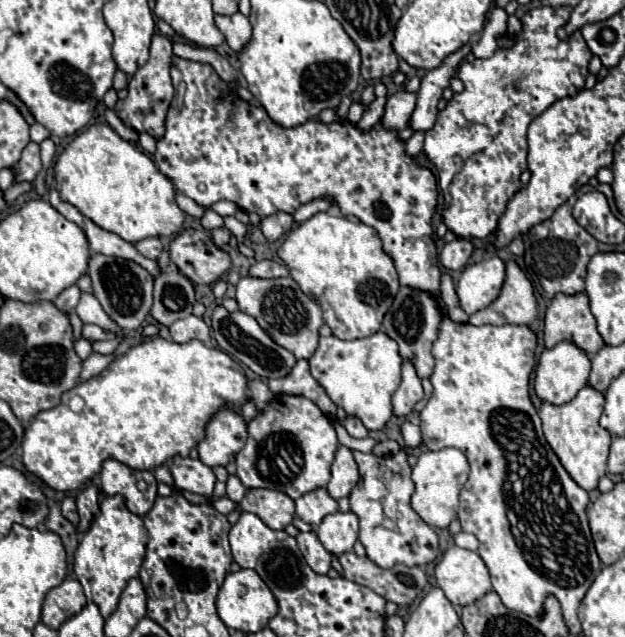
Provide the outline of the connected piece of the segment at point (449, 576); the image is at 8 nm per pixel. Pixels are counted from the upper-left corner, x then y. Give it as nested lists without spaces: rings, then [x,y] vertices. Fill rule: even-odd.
[[[451,545],[443,553],[435,567],[435,579],[447,599],[457,607],[471,605],[491,591],[489,571],[483,565],[483,559],[475,551],[457,545]]]

